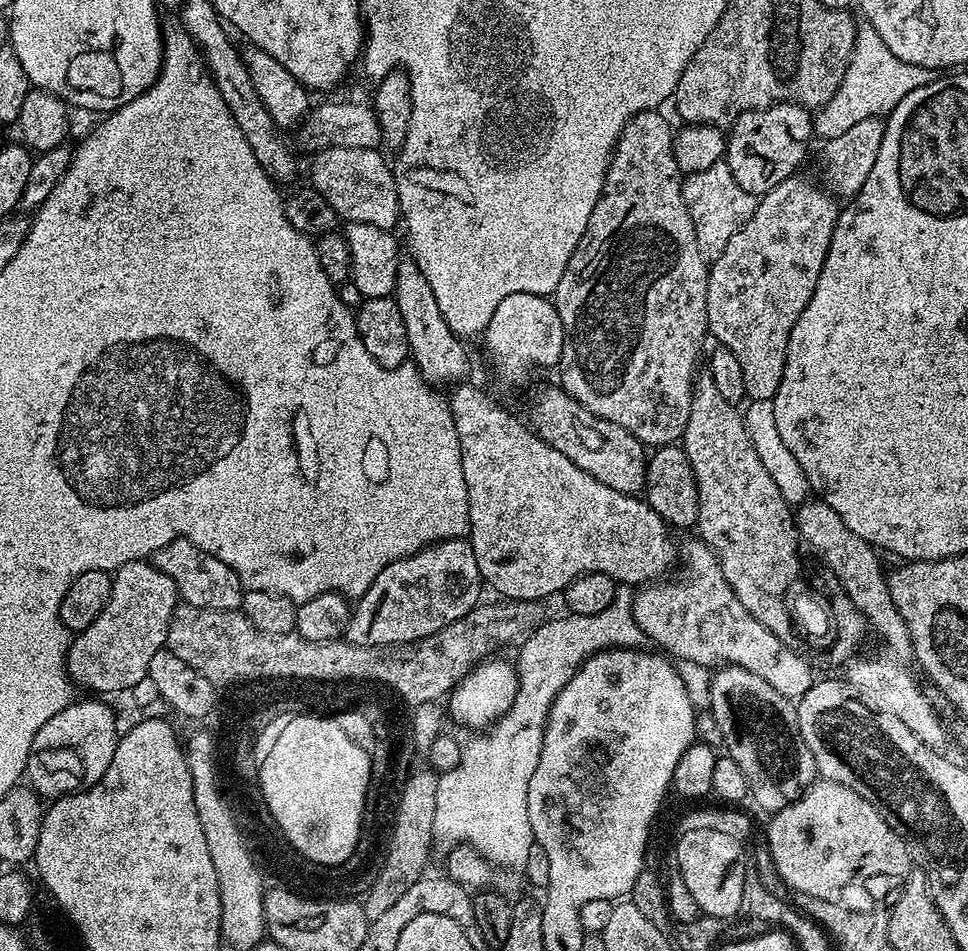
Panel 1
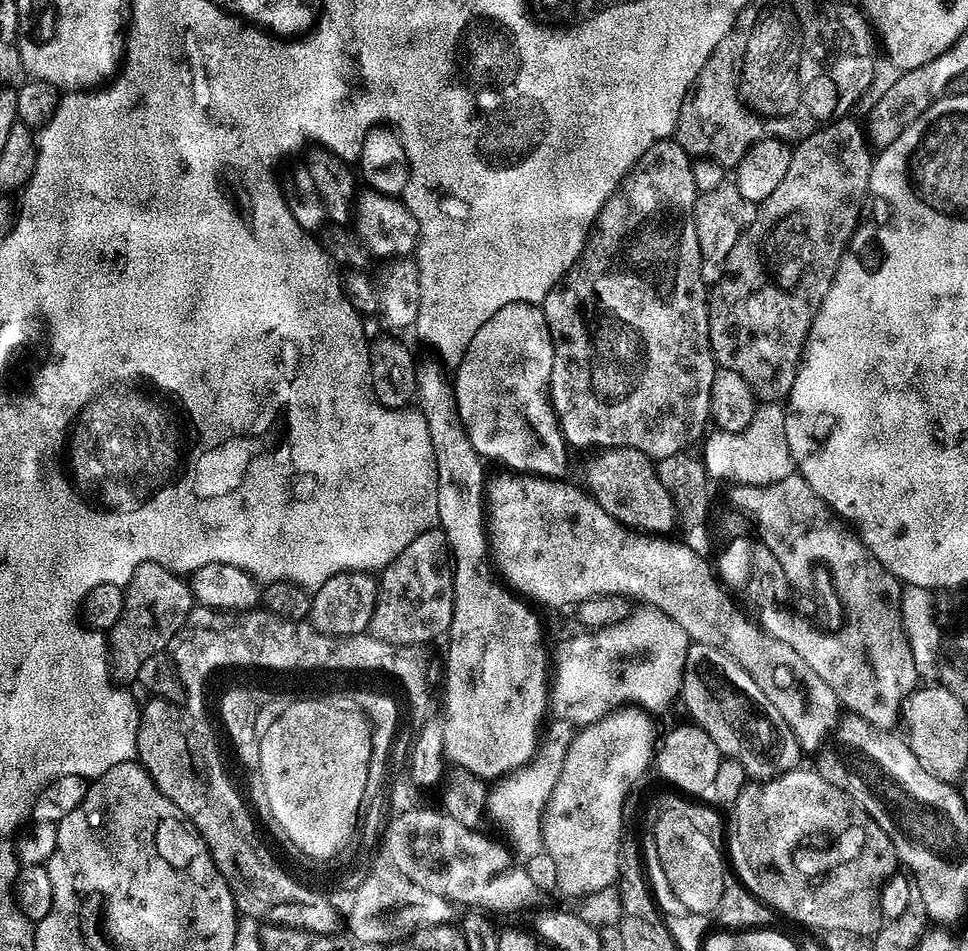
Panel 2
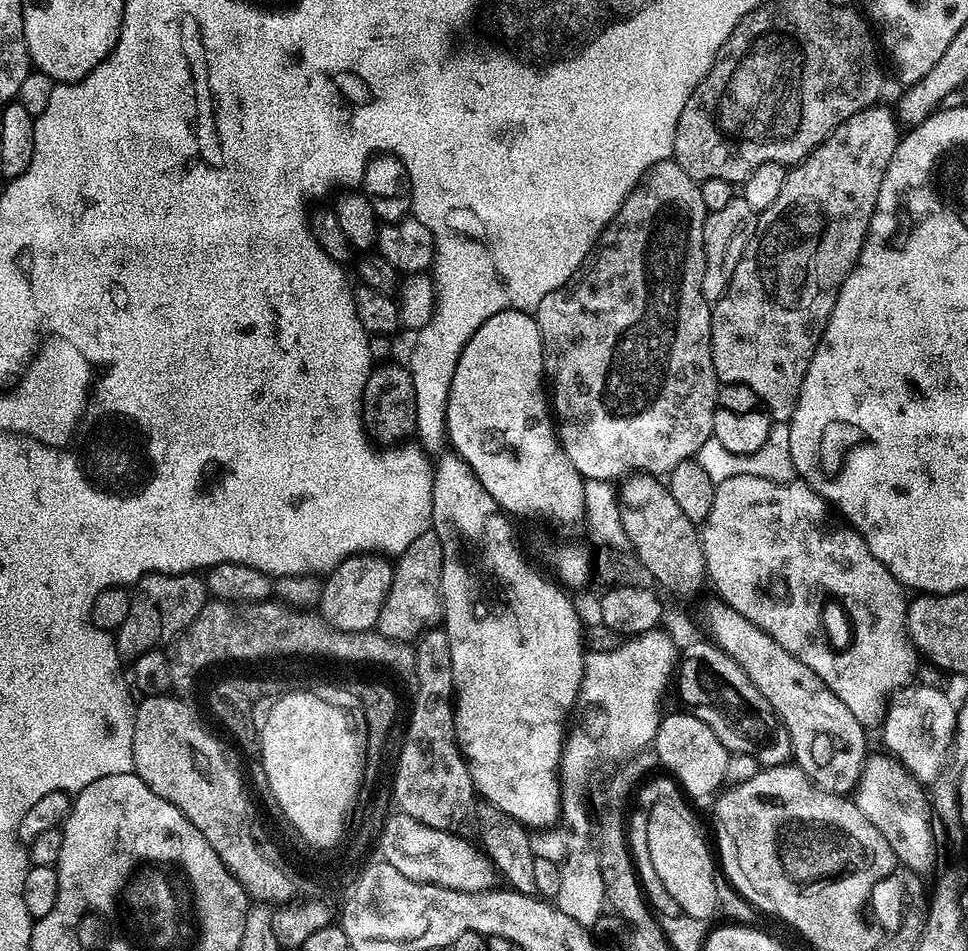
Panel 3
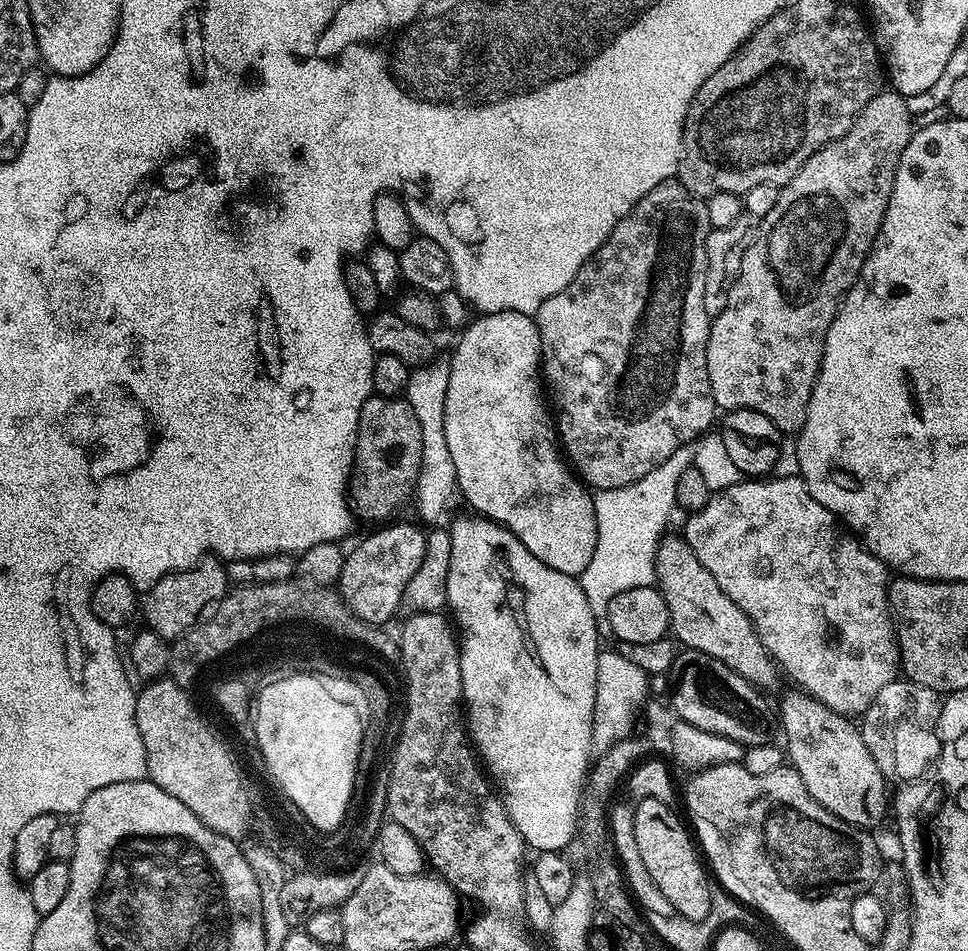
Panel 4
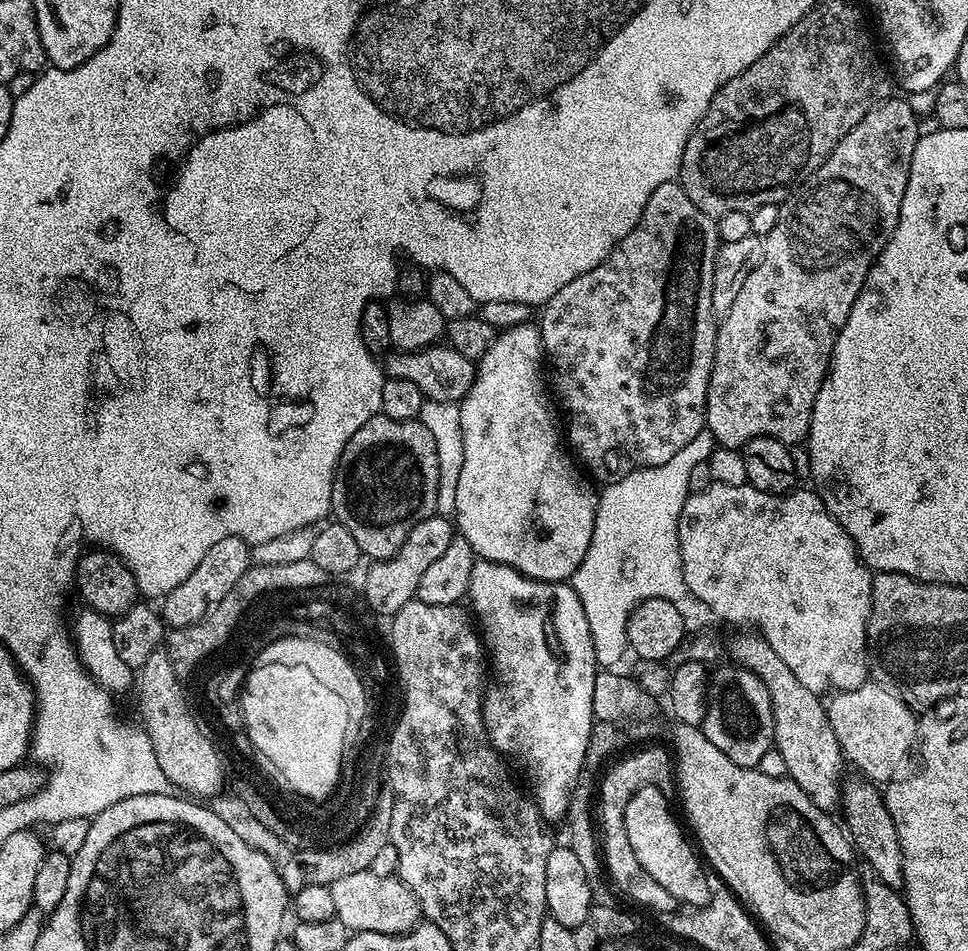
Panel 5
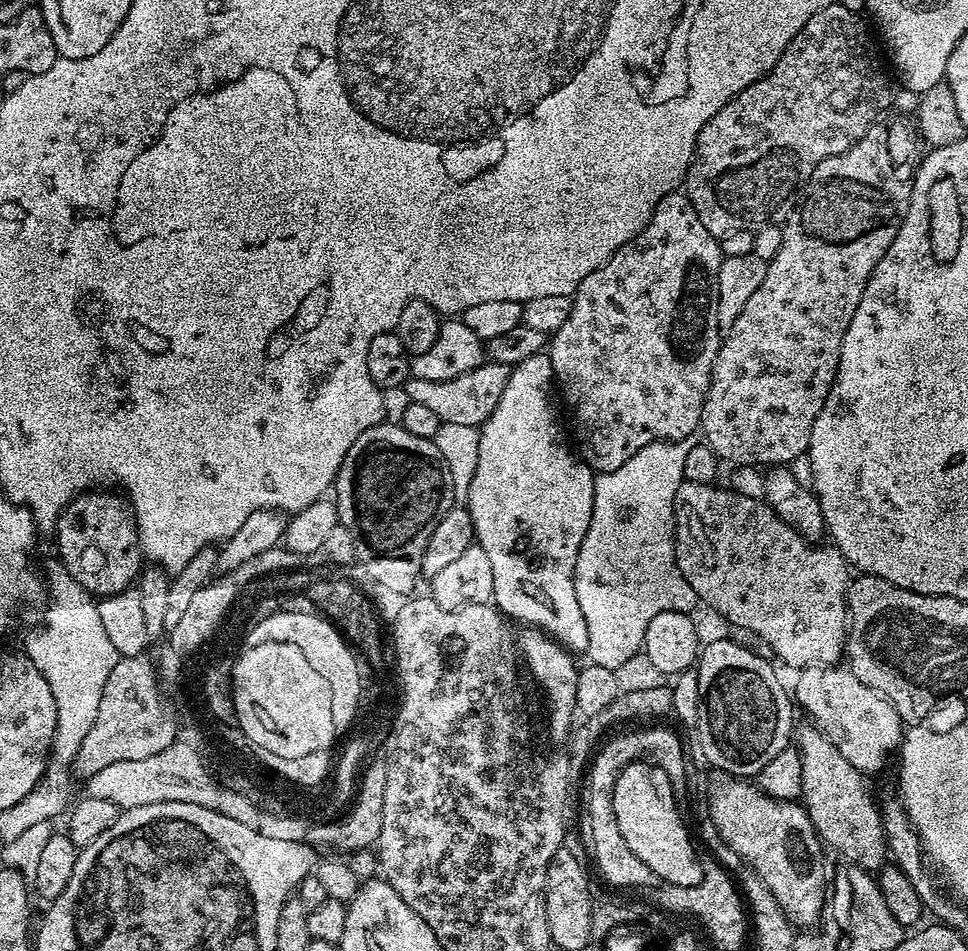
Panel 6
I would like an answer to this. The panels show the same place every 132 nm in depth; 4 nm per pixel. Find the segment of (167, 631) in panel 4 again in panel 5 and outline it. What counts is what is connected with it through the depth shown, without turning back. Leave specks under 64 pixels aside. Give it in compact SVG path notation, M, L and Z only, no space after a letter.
M227 536L222 538L222 542L214 542L214 546L206 550L202 562L198 562L194 574L190 574L186 582L163 593L162 619L165 625L169 629L185 628L203 620L219 600L226 598L226 594L230 594L230 590L238 586L238 578L242 578L242 574L246 574L246 570L252 565L252 549L242 538Z

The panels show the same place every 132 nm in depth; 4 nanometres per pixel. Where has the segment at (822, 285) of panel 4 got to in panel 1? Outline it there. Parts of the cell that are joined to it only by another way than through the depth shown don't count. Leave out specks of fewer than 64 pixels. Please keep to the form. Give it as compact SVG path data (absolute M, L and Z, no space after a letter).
M793 174L786 177L777 188L765 192L759 197L754 214L748 219L746 226L742 226L742 230L738 230L738 234L734 234L734 238L730 238L726 250L722 250L722 254L718 254L718 258L711 261L708 270L708 285L706 286L708 330L711 339L716 339L715 343L719 347L730 350L730 354L734 354L734 358L738 358L738 363L742 365L742 378L746 381L746 397L749 401L772 401L774 394L778 394L778 386L782 382L782 370L786 370L786 346L790 342L790 330L794 330L794 322L798 322L802 310L806 310L806 306L814 294L814 286L818 286L818 274L822 274L822 266L826 262L826 254L830 248L830 238L834 234L838 215L837 201L823 187L815 188L814 185L808 184L806 177L800 175Z

